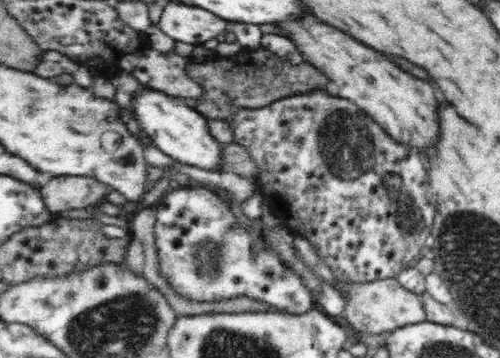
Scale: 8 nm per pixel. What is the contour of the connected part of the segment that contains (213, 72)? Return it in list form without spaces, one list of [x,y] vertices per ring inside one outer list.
[[[260,45],[256,51],[241,49],[234,59],[214,57],[203,62],[189,62],[186,74],[202,86],[202,97],[196,99],[198,112],[207,119],[226,120],[237,108],[256,109],[270,105],[272,101],[298,93],[310,91],[325,91],[328,81],[326,74],[320,72],[316,66],[304,61],[292,64],[284,61],[267,47]]]

